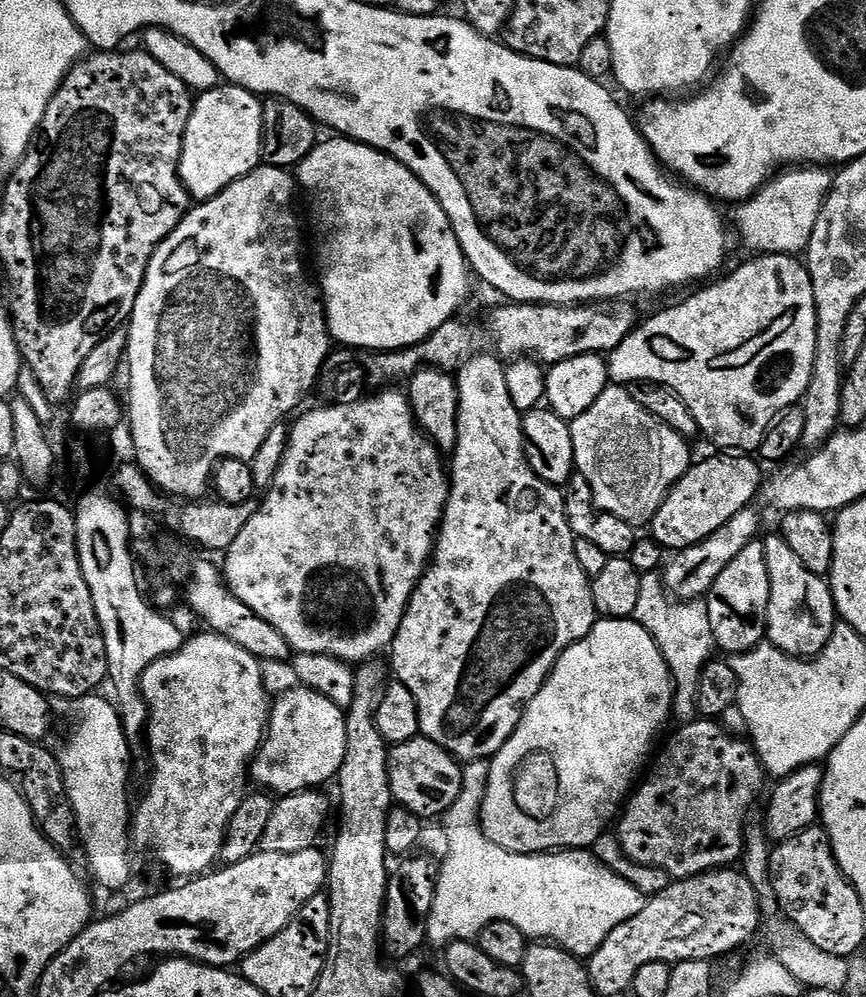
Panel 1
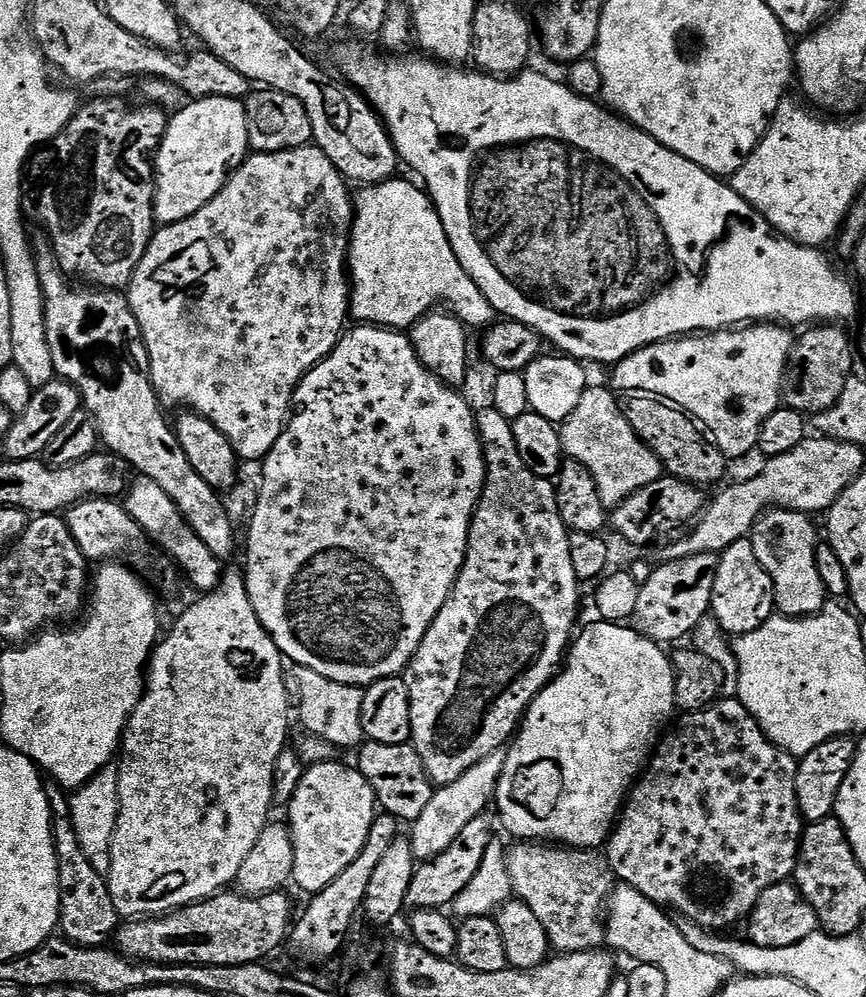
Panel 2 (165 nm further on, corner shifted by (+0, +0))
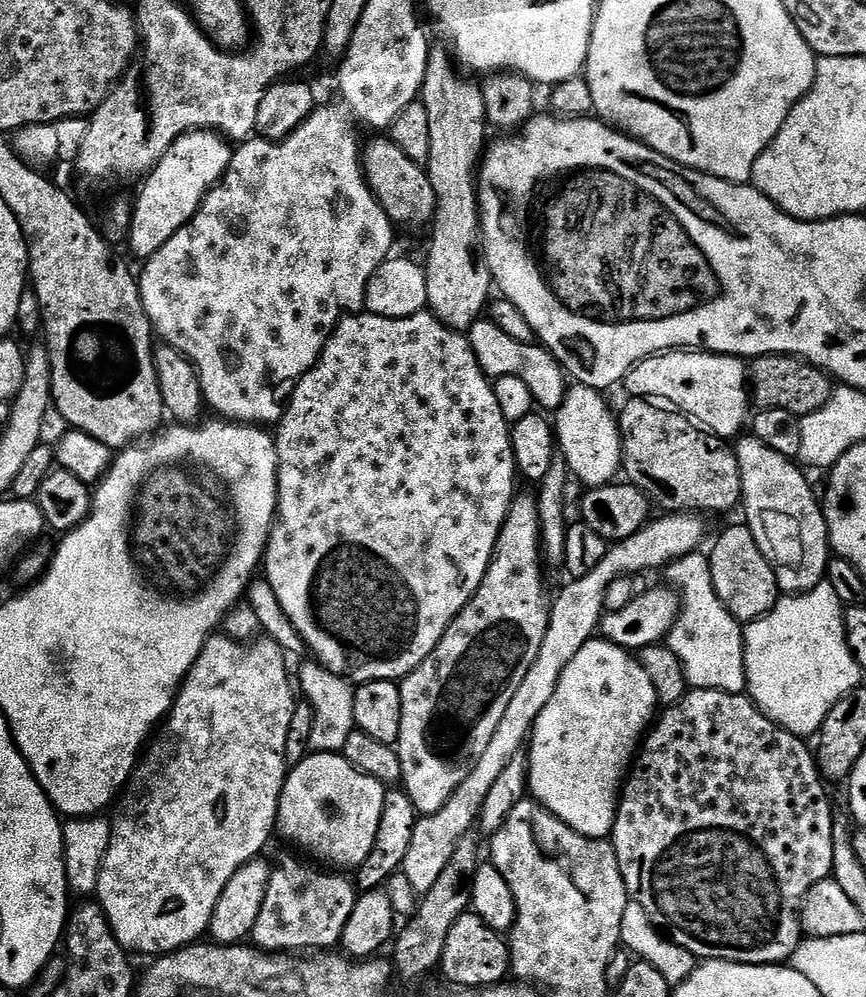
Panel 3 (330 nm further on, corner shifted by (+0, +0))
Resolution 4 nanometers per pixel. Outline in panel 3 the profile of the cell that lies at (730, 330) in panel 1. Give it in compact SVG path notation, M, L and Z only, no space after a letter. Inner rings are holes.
M673 350L650 356L632 365L623 378L622 388L629 392L629 397L671 406L687 416L697 428L725 442L739 437L750 420L746 364L738 356L717 356L703 350Z

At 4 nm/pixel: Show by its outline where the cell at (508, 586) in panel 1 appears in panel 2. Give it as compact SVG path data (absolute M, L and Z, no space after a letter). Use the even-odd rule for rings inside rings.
M491 406L485 408L484 413L481 411L477 415L476 425L480 431L480 441L484 447L486 482L476 512L472 516L464 565L458 574L451 594L448 595L442 606L442 610L438 610L434 622L430 622L430 630L426 630L418 650L402 673L402 679L406 682L406 690L410 694L410 726L412 727L410 743L415 748L418 758L422 760L426 774L436 786L454 782L454 778L462 778L462 774L466 774L466 770L470 770L470 766L482 762L482 758L486 758L492 752L499 751L504 746L502 744L509 741L509 738L517 731L524 713L528 711L528 705L547 686L549 680L557 675L558 669L569 651L570 637L573 635L572 627L575 626L576 615L580 612L582 581L574 574L574 566L570 562L569 530L559 516L556 484L552 480L534 474L534 470L530 470L530 466L526 466L526 462L522 462L522 454L518 454L518 442L514 442L512 421L507 420L497 408Z

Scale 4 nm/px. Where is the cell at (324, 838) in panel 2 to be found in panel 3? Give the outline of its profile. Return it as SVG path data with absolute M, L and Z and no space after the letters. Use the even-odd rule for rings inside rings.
M312 752L305 755L284 777L276 828L279 835L281 832L298 851L305 852L309 861L328 870L355 870L362 866L362 862L366 862L370 850L374 850L374 838L378 834L378 818L382 818L385 791L385 785L350 766L343 754Z

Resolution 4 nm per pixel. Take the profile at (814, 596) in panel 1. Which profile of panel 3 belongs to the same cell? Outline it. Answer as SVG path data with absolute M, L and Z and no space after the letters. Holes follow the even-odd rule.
M741 435L735 441L734 451L740 467L740 495L745 516L743 519L750 534L754 536L758 550L762 552L772 568L777 589L784 594L809 592L825 579L830 559L828 527L824 521L822 504L817 493L816 496L812 493L812 488L808 485L807 478L803 476L804 472L799 463L782 454L774 454L774 450L770 450L770 446L762 446L762 442L758 442L756 436Z

